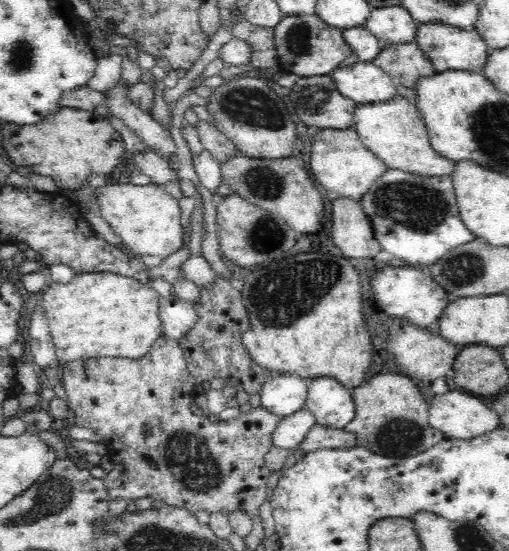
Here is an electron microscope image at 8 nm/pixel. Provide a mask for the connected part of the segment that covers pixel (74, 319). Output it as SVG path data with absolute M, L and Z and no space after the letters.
M111 272L79 274L66 284L51 283L43 292L42 308L59 362L62 365L97 357L138 359L145 356L152 345L160 337L164 337L159 316L160 297L152 286L143 286L139 281Z

